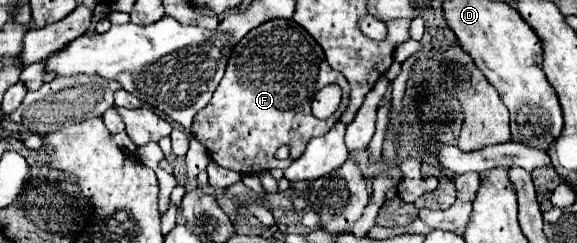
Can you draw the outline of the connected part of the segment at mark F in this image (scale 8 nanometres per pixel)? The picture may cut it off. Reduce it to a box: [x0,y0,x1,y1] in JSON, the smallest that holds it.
[191,18,349,176]

